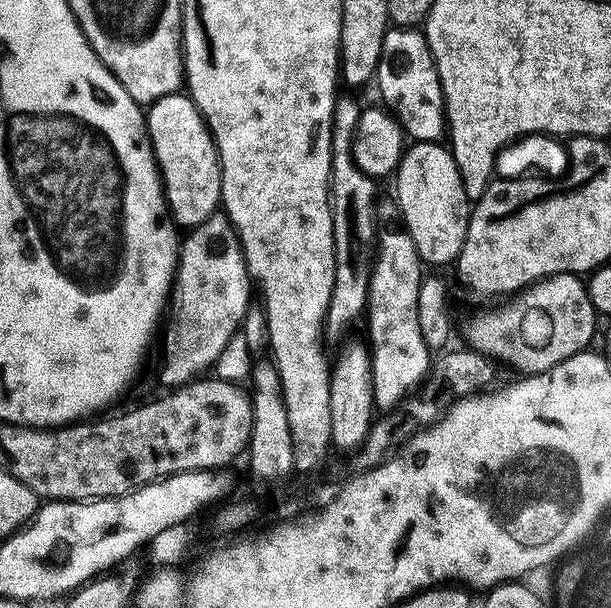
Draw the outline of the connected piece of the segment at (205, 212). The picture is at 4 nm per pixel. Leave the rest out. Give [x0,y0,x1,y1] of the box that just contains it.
[146,93,220,229]

